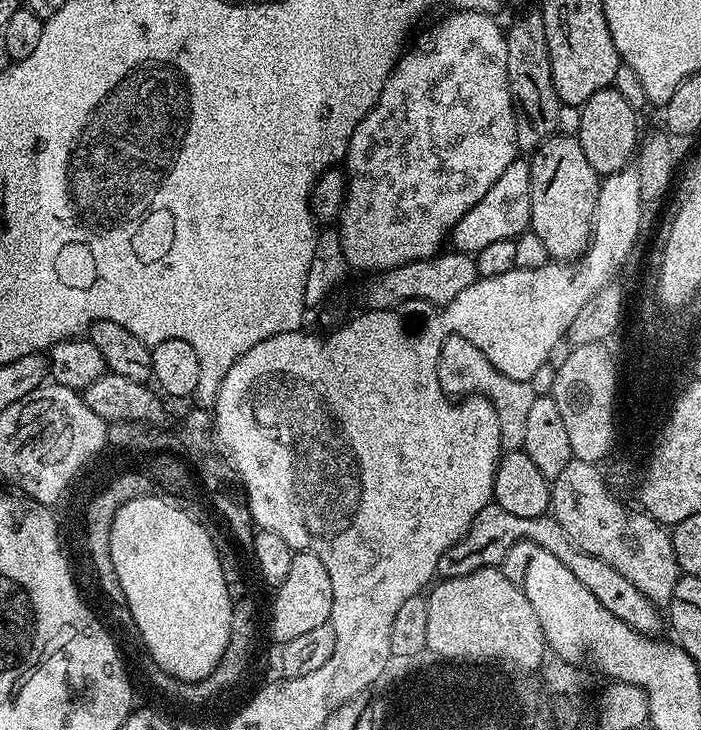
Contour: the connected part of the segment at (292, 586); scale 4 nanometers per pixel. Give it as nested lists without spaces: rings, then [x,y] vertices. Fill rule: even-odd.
[[[293,551],[290,574],[286,574],[286,582],[275,589],[273,596],[276,597],[272,600],[272,636],[277,645],[283,646],[290,638],[298,638],[298,634],[307,634],[331,621],[334,590],[330,586],[330,574],[326,574],[326,566],[322,566],[318,554]]]

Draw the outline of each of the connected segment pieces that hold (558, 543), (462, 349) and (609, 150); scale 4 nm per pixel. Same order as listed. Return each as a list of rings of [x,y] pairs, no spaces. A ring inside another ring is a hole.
[[[494,502],[488,504],[480,511],[478,518],[474,518],[468,533],[454,546],[450,546],[450,550],[446,550],[446,554],[442,554],[436,571],[444,578],[458,578],[470,574],[474,570],[500,566],[506,558],[507,551],[515,543],[523,540],[537,543],[538,546],[544,547],[554,554],[554,557],[558,558],[558,561],[574,574],[574,578],[578,578],[578,582],[582,582],[582,586],[586,586],[586,590],[590,590],[590,594],[594,598],[598,598],[598,602],[602,602],[602,606],[606,606],[606,610],[610,610],[615,616],[622,618],[634,630],[649,634],[659,633],[656,631],[660,628],[660,620],[662,624],[661,609],[648,600],[646,594],[642,594],[642,590],[638,590],[638,586],[634,586],[634,582],[622,578],[622,574],[618,574],[618,570],[614,570],[612,565],[607,564],[603,558],[591,556],[581,548],[577,548],[566,534],[564,527],[551,514],[534,518],[520,518],[518,514],[510,514],[510,510],[502,510],[502,506],[498,506]]]
[[[451,336],[442,342],[442,350],[438,358],[438,382],[449,398],[463,398],[466,396],[485,396],[494,406],[498,414],[500,427],[500,447],[504,452],[518,452],[526,442],[526,425],[528,425],[530,409],[536,400],[534,386],[528,380],[515,380],[502,370],[498,370],[482,354],[474,342],[461,336]]]
[[[613,86],[598,90],[598,94],[590,94],[590,98],[579,105],[578,112],[580,129],[575,129],[574,135],[580,141],[582,154],[586,154],[586,162],[594,166],[597,176],[603,178],[629,167],[638,148],[637,109],[632,108],[630,102],[626,102],[626,98],[622,98],[622,94],[618,94],[618,90]]]

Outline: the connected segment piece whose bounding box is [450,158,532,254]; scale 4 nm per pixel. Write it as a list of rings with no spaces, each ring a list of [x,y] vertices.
[[[517,158],[502,170],[502,178],[486,190],[482,202],[470,206],[466,214],[451,230],[450,244],[455,251],[475,254],[482,246],[490,246],[490,242],[515,240],[523,232],[529,231],[532,222],[532,166],[527,159]]]

